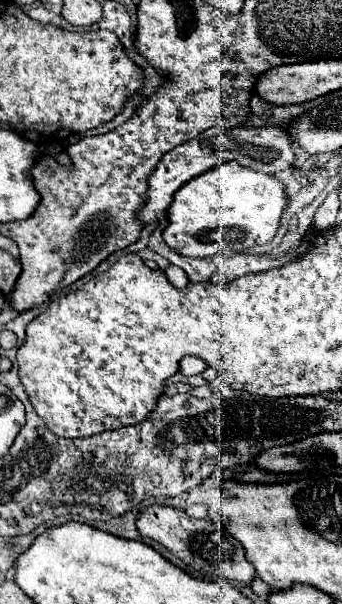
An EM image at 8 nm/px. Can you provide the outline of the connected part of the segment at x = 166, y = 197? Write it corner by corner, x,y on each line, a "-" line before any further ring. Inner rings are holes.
274,125
274,127
212,127
200,133
198,137
174,147
174,151
166,153
162,161
158,163
156,171
150,175
150,193
148,193
148,203
144,205
140,217
142,223
148,225
152,221
158,221
166,217
166,209
172,201
172,195
190,179
198,177
200,173
206,173
208,169
216,167
218,163
224,161
238,161
244,167
250,167
260,173
274,175
278,171
286,171
294,163
294,149
292,149
292,139
286,129
286,125

